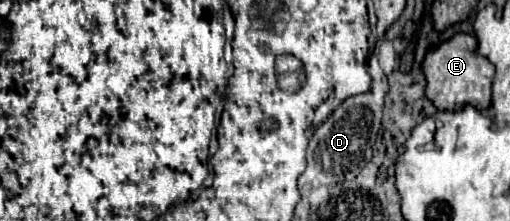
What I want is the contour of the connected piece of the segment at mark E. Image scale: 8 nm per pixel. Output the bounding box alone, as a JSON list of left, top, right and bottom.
[422,34,492,110]

